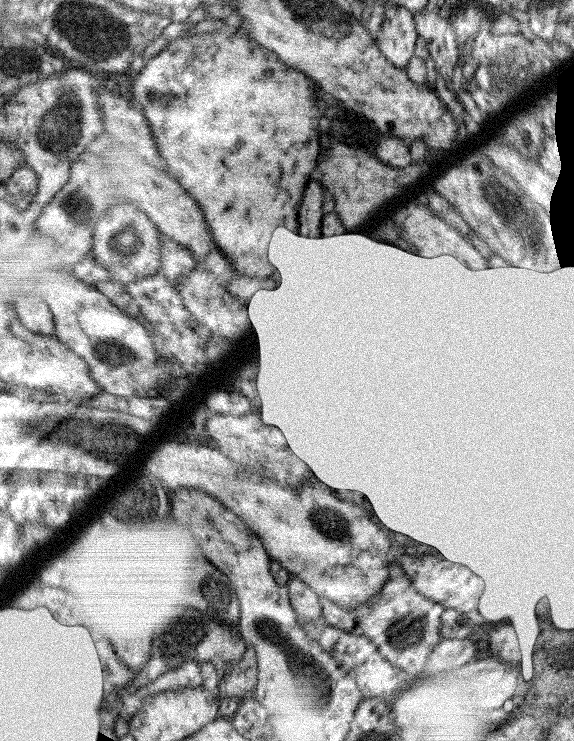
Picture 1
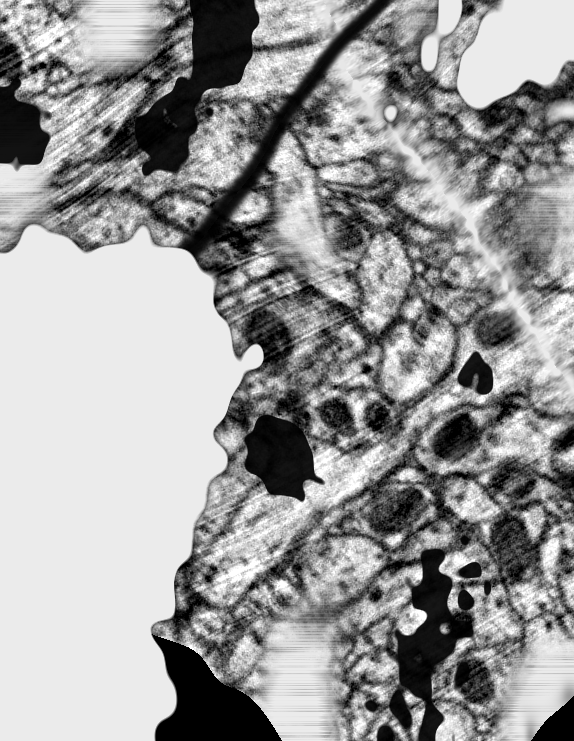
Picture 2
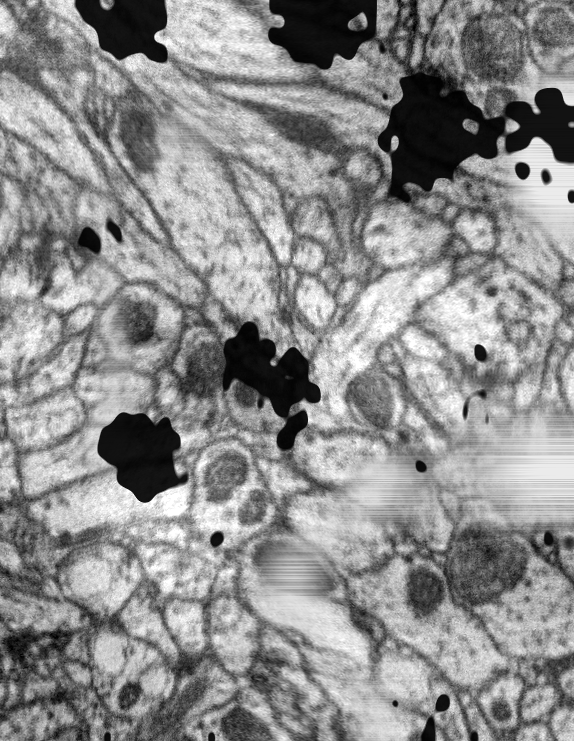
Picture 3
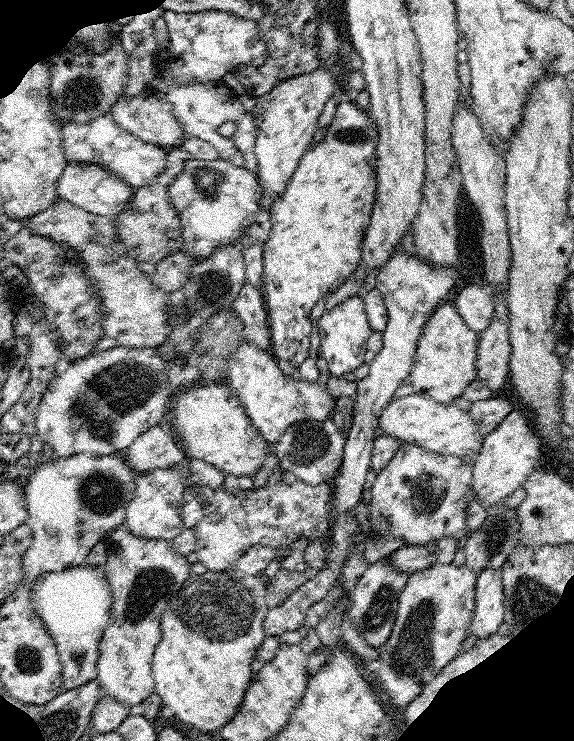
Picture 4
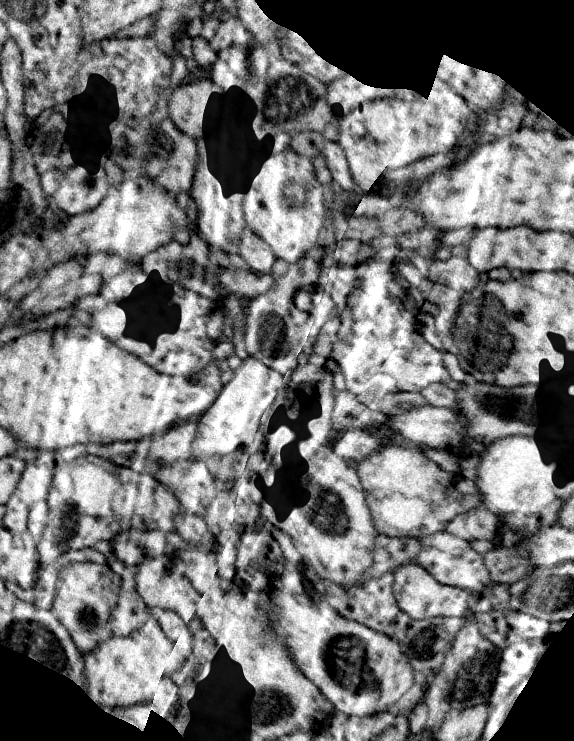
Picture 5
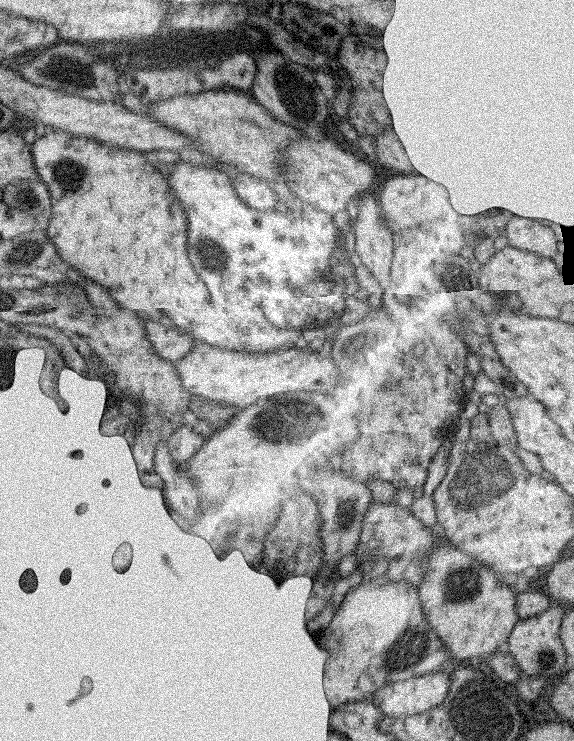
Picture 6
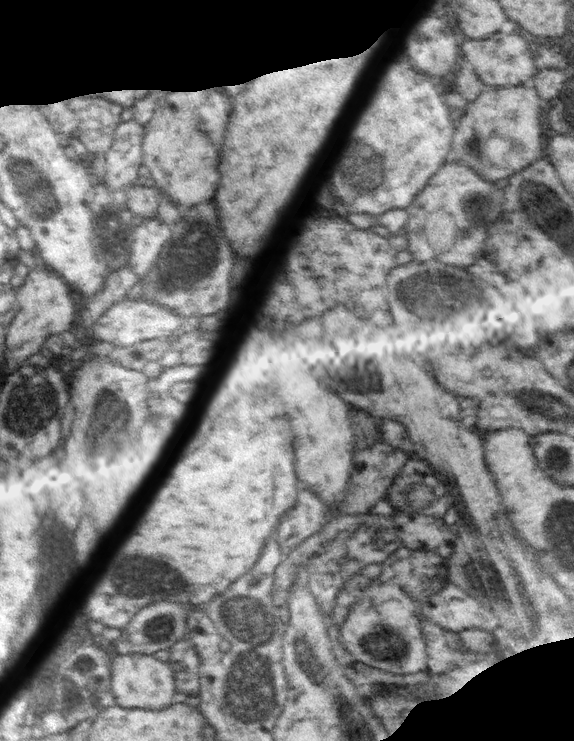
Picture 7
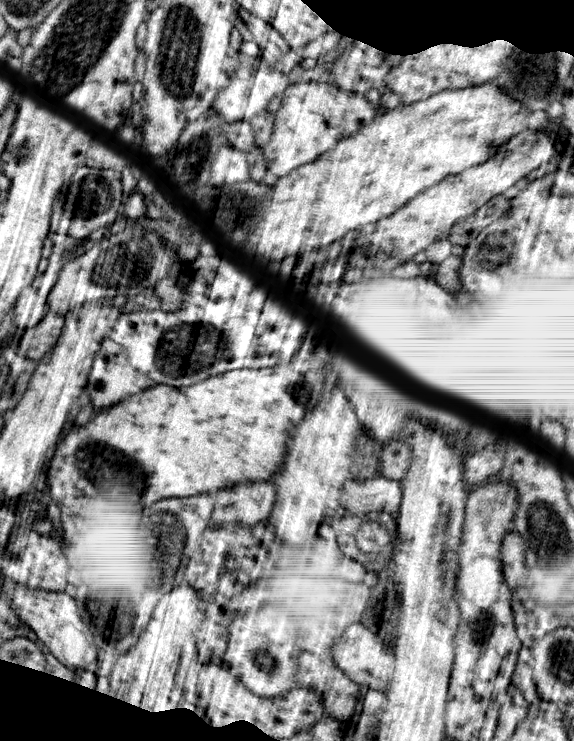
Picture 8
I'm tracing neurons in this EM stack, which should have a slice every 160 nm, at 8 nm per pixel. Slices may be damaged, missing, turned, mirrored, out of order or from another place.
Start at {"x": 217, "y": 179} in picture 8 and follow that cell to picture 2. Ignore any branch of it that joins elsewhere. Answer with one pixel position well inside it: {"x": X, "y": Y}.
{"x": 338, "y": 136}

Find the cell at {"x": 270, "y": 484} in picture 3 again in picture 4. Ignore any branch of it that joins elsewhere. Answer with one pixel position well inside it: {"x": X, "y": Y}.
{"x": 157, "y": 448}

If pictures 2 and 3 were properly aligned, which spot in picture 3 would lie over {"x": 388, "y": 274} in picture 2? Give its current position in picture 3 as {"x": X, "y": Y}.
{"x": 380, "y": 456}

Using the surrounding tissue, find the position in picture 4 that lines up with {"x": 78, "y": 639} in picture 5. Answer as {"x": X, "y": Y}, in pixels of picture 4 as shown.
{"x": 67, "y": 132}

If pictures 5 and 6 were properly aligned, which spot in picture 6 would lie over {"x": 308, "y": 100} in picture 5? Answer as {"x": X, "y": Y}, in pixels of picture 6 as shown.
{"x": 510, "y": 222}

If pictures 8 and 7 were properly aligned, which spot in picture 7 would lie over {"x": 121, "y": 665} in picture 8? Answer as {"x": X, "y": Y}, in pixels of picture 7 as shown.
{"x": 284, "y": 737}

